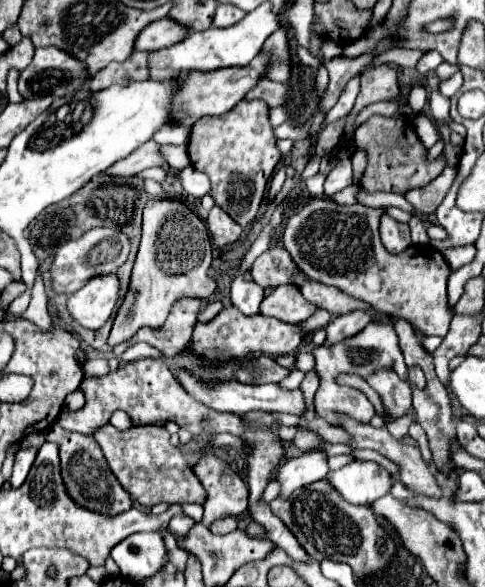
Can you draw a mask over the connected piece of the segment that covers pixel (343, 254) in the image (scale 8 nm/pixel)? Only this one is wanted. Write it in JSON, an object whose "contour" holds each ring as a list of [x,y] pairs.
{"contour":[[[316,197],[300,213],[294,213],[292,219],[288,217],[282,241],[296,265],[310,279],[334,285],[386,315],[404,317],[420,331],[416,331],[420,341],[430,335],[446,337],[452,313],[446,297],[450,267],[444,263],[444,255],[432,249],[432,245],[412,247],[412,251],[408,249],[408,253],[398,255],[388,253],[378,233],[382,213],[384,209],[338,205],[330,199]]]}

